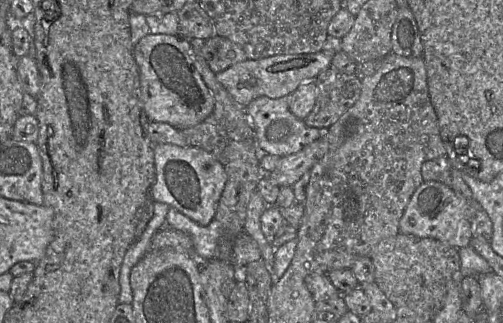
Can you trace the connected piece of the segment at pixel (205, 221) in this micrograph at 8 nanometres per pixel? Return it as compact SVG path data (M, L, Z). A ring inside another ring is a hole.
M154 144L155 182L152 197L156 202L167 204L196 222L207 226L216 213L216 208L226 182L222 165L205 150L191 145Z

